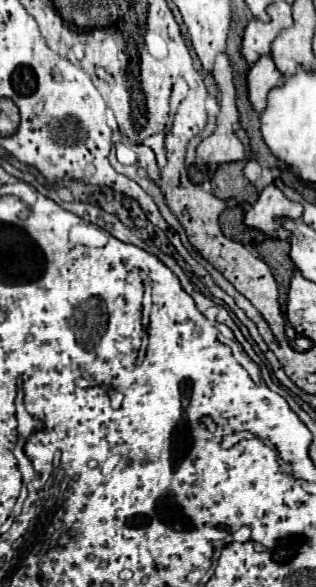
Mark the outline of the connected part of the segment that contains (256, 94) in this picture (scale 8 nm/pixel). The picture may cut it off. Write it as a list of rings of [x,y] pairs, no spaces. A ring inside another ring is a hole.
[[[271,56],[259,58],[253,64],[253,68],[247,72],[247,94],[249,94],[251,106],[253,106],[253,110],[257,114],[263,112],[269,90],[273,90],[273,88],[277,88],[281,84],[283,84],[283,76],[275,68]]]

